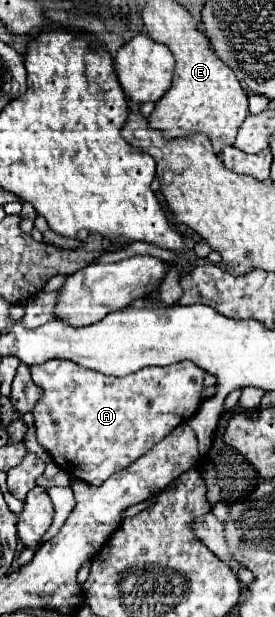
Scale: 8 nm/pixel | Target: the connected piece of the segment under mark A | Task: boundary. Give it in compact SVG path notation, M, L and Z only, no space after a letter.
M53 359L41 365L31 367L31 377L37 387L41 387L43 395L33 409L35 429L39 443L47 449L53 461L71 477L85 481L89 485L101 485L113 473L125 469L143 453L147 453L155 443L167 437L177 425L189 421L193 413L199 409L199 393L203 387L205 371L193 365L191 361L181 361L167 367L151 367L141 369L127 377L109 377L101 373L93 373L73 365L71 361Z

